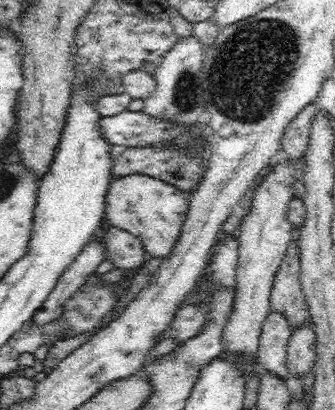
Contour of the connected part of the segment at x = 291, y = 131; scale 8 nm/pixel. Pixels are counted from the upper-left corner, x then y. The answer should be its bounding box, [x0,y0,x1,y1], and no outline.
[280,103,319,161]

